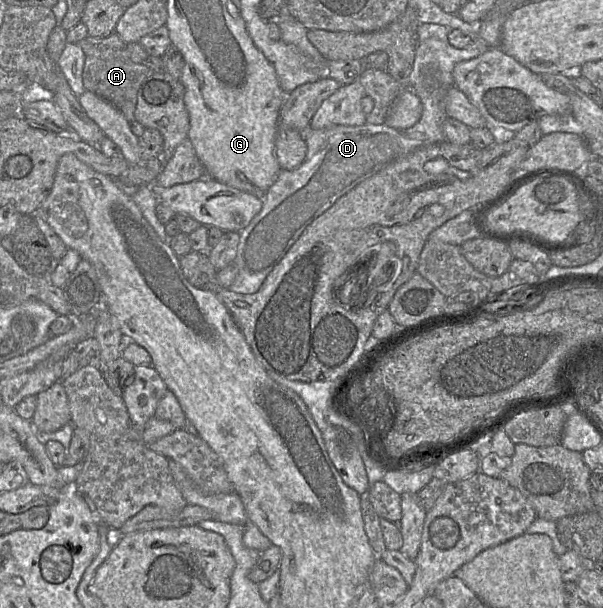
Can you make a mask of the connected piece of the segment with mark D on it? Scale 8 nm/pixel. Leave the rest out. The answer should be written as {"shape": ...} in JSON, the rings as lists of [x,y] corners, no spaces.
{"shape":[[[420,24],[417,28],[418,46],[413,69],[410,75],[410,90],[420,99],[422,114],[420,120],[411,128],[397,130],[386,124],[361,126],[337,125],[326,129],[313,130],[309,127],[303,132],[307,145],[307,155],[303,163],[295,170],[281,170],[275,183],[267,191],[260,212],[242,229],[237,245],[234,263],[238,268],[235,281],[228,288],[240,294],[253,294],[259,290],[268,274],[281,261],[292,245],[298,240],[305,228],[317,217],[328,210],[340,197],[347,194],[358,184],[380,172],[402,156],[423,146],[445,141],[443,123],[447,118],[444,109],[446,91],[454,85],[453,69],[464,61],[477,58],[490,49],[488,44],[478,35],[477,26],[471,27],[469,34],[472,43],[465,49],[457,49],[448,41],[450,29],[439,24]]]}

